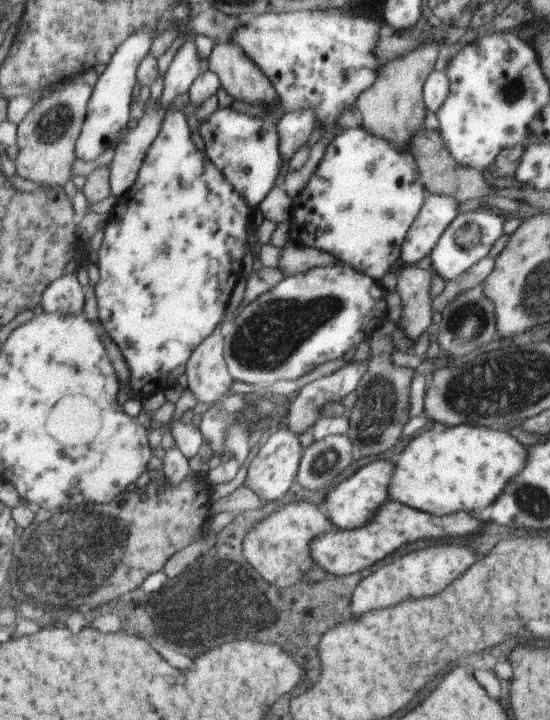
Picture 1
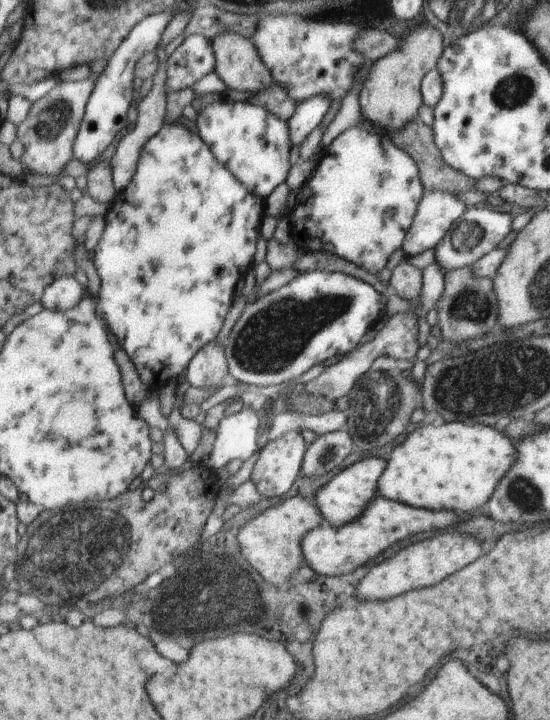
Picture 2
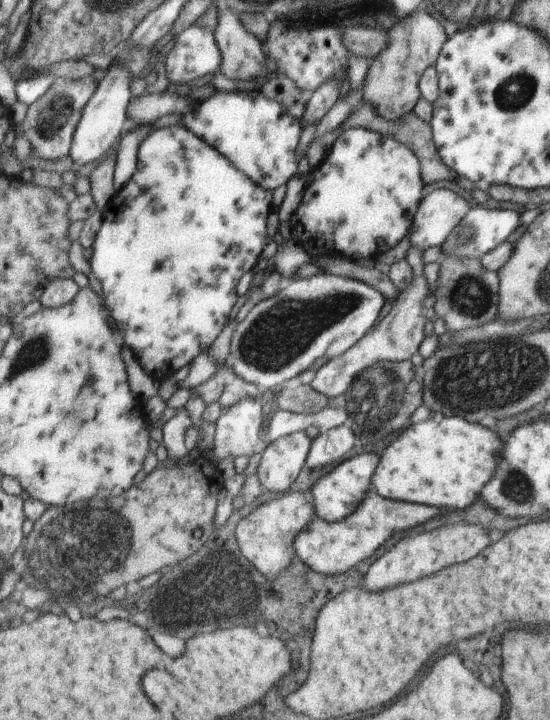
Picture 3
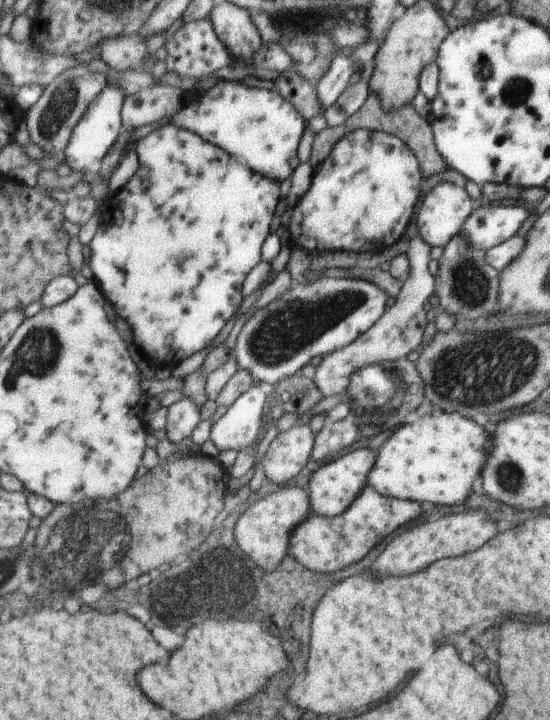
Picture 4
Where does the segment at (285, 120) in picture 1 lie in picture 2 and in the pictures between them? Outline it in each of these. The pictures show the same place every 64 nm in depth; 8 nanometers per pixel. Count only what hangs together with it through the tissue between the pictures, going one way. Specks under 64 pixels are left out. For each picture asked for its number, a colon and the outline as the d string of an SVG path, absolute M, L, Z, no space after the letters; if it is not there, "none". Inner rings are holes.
2: M315 96L303 104L297 104L295 112L287 120L291 148L299 146L327 118L325 114L329 110L331 110L331 104L325 96Z

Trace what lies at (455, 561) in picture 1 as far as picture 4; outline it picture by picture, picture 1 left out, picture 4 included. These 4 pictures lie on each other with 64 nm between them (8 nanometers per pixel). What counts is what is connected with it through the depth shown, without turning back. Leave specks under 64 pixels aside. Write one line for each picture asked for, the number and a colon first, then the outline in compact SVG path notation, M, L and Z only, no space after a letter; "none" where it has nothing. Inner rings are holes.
2: M447 532L447 534L435 534L427 540L419 540L411 546L405 546L391 558L383 560L381 564L373 566L357 584L353 600L357 602L369 602L369 600L389 600L403 592L415 590L415 588L427 588L443 578L455 574L463 566L477 560L481 554L479 542L475 538L465 536L463 532Z
3: M457 524L457 526L439 526L429 532L411 534L405 536L401 542L397 542L387 554L379 556L367 572L361 576L361 586L367 592L379 592L385 588L393 588L399 584L415 582L419 578L431 576L433 572L447 568L451 564L461 564L465 560L471 560L487 546L487 534L481 530L479 524Z
4: M469 510L465 514L453 514L433 522L423 522L395 536L387 544L387 548L377 556L377 560L371 564L371 574L377 578L409 576L427 568L431 562L439 558L463 556L467 552L473 552L493 536L495 536L495 526L489 522L489 516L481 510Z

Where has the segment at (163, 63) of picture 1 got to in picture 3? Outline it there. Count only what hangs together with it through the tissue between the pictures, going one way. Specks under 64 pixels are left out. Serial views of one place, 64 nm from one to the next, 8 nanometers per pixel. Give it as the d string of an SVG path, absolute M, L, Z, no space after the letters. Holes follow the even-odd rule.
M153 122L131 128L123 136L123 140L119 140L117 154L115 154L115 168L113 168L113 188L115 188L115 192L119 192L129 182L129 178L133 176L133 172L137 168L139 144L151 134L151 126L153 126Z

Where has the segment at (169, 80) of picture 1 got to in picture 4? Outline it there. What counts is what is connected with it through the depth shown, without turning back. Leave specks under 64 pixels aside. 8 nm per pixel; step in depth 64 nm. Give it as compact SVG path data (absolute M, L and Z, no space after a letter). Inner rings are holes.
M199 20L199 22L189 22L183 24L165 44L167 46L167 72L181 76L181 78L203 78L203 76L211 76L213 72L217 72L219 68L225 66L235 66L231 60L231 54L227 52L227 48L221 44L221 40L217 40L213 24L209 20Z

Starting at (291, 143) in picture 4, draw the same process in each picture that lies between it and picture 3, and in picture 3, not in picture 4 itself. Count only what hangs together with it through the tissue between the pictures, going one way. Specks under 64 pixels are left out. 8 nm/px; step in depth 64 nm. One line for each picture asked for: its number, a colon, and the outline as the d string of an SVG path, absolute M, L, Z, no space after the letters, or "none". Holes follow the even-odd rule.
3: M215 92L209 100L195 104L193 112L183 114L183 124L195 136L203 136L233 168L239 168L253 184L265 192L285 186L297 174L295 146L301 134L299 120L281 104L255 92Z

